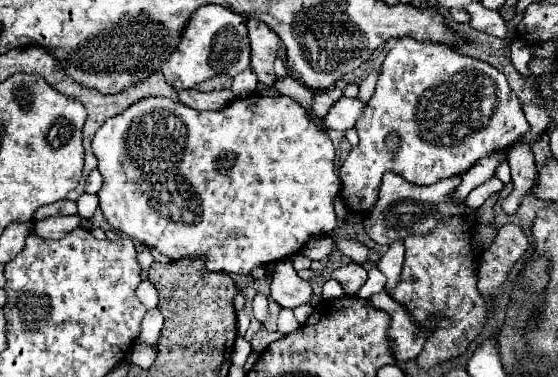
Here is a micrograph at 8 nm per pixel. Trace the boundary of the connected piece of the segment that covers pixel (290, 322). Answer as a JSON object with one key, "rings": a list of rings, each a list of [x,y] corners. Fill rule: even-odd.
{"rings":[[[282,308],[280,314],[278,314],[278,330],[276,330],[276,332],[282,334],[282,336],[290,336],[290,334],[294,334],[298,328],[300,328],[300,324],[298,324],[298,320],[294,318],[292,310]]]}

